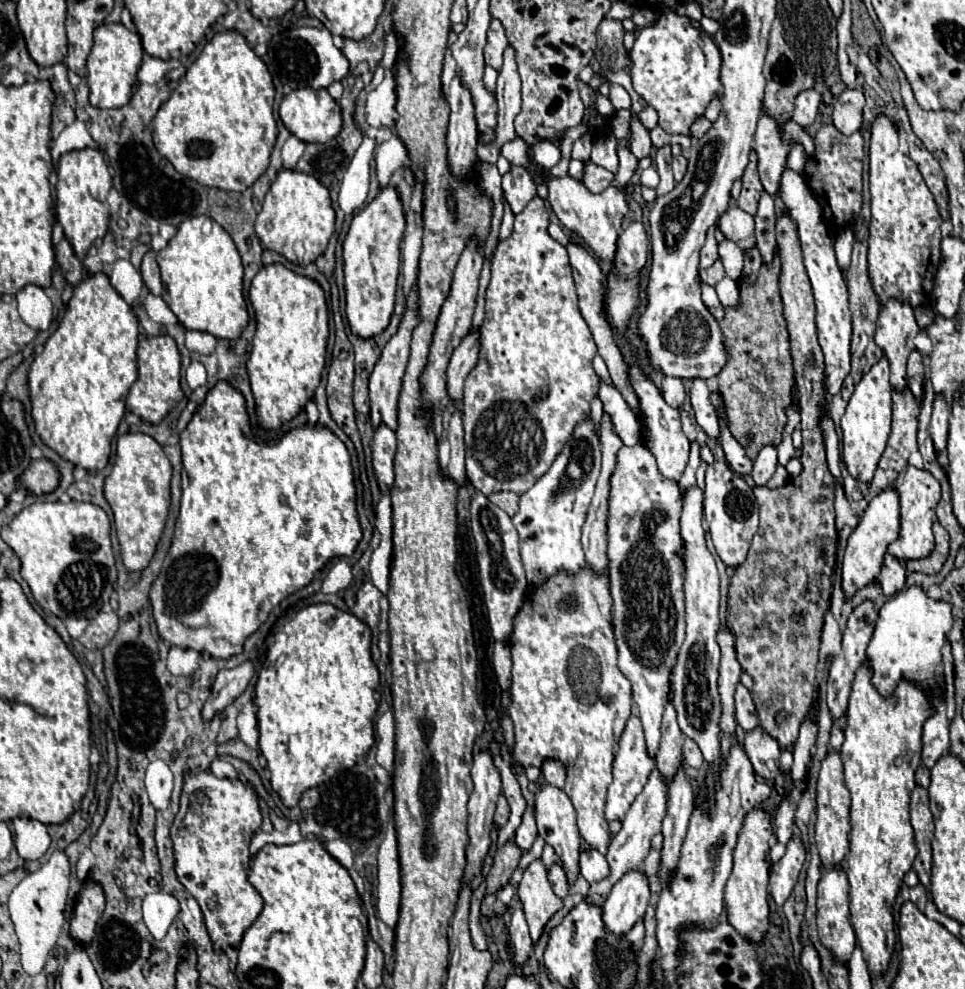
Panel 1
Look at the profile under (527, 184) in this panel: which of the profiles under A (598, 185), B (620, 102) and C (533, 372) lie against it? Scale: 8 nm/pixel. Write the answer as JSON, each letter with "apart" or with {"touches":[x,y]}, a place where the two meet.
{"A":"apart","B":"apart","C":{"touches":[526,204]}}

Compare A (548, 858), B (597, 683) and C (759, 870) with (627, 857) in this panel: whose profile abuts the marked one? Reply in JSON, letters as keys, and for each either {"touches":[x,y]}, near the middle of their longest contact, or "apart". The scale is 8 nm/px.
{"A":"apart","B":{"touches":[608,846]},"C":"apart"}

